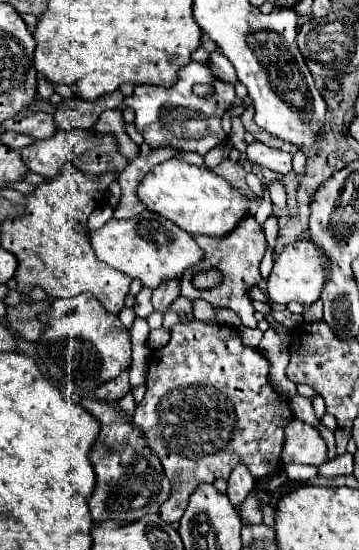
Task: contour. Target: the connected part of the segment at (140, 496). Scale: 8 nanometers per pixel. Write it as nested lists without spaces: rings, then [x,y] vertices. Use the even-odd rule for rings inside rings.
[[[81,398],[79,402],[101,422],[101,434],[93,446],[91,462],[95,472],[105,472],[105,484],[95,486],[95,492],[89,498],[89,510],[93,522],[97,524],[105,520],[133,522],[143,518],[145,514],[157,512],[159,506],[171,496],[171,482],[159,458],[145,444],[143,432],[137,426],[133,426],[125,418],[125,414],[117,410],[113,404],[89,398]]]

